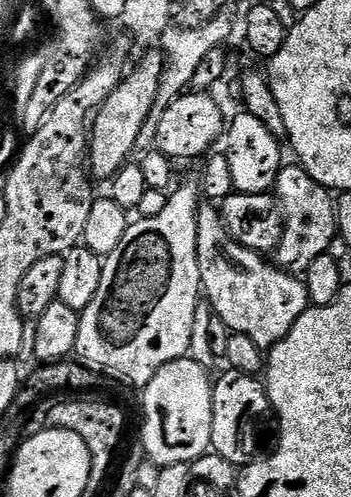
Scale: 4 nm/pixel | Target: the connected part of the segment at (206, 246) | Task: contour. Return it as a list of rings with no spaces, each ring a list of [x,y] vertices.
[[[213,204],[205,205],[197,212],[197,259],[204,297],[211,304],[216,318],[223,320],[223,324],[227,324],[232,333],[255,340],[262,352],[268,352],[275,344],[279,344],[279,340],[283,340],[283,336],[287,336],[287,332],[291,332],[295,320],[299,320],[299,316],[303,316],[303,312],[309,309],[311,303],[307,288],[300,277],[282,270],[280,266],[267,260],[266,255],[257,254],[251,248],[236,242],[221,219],[220,209]]]

